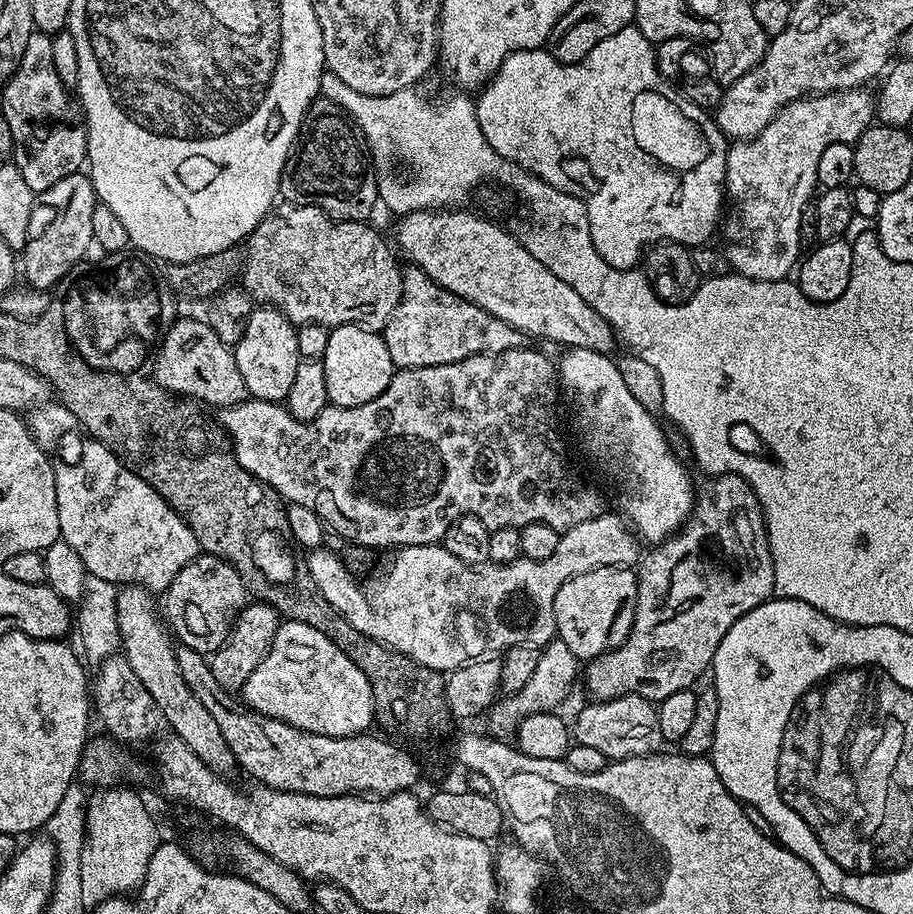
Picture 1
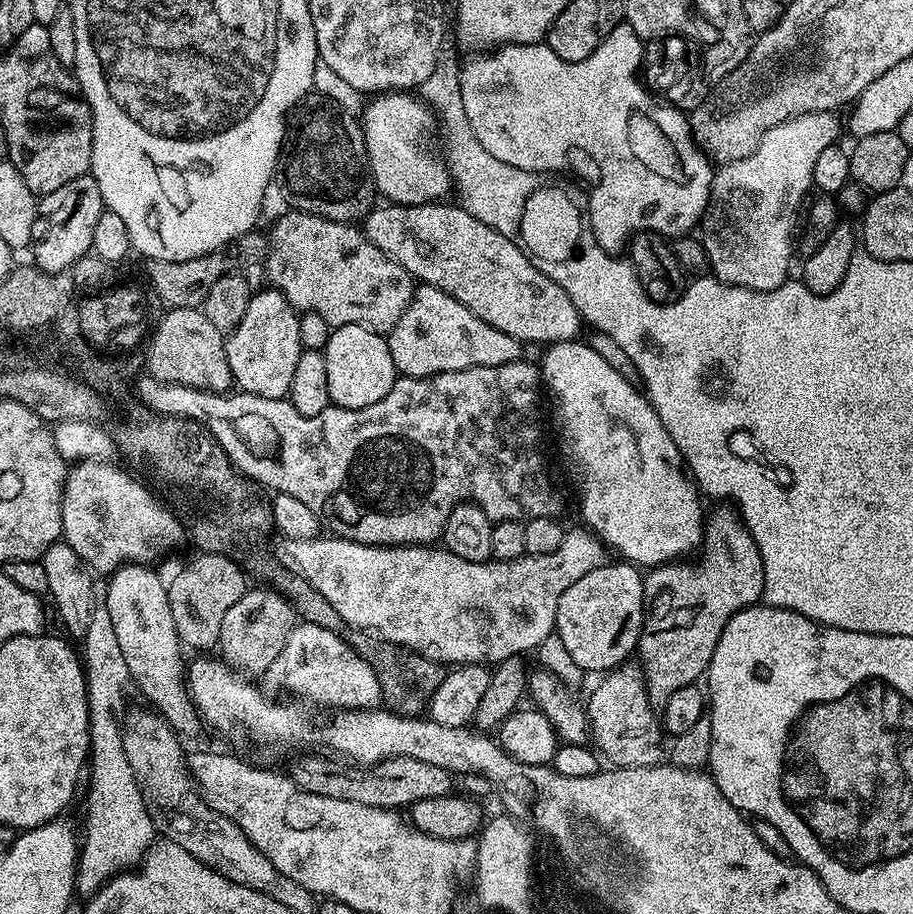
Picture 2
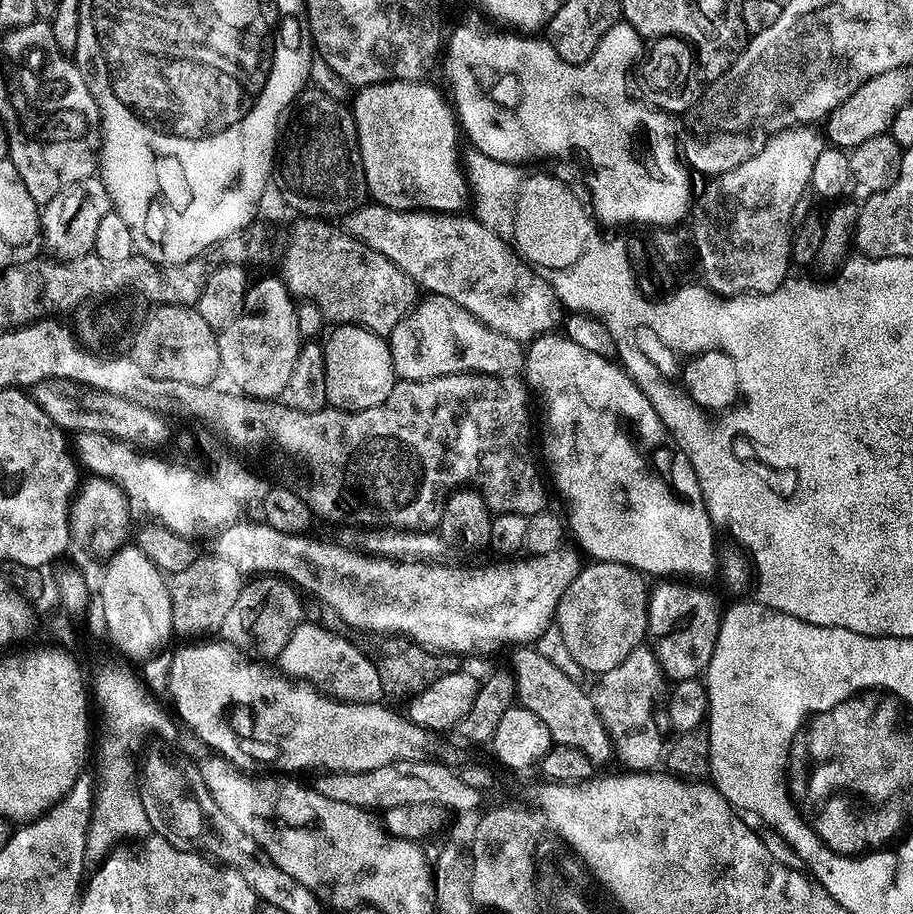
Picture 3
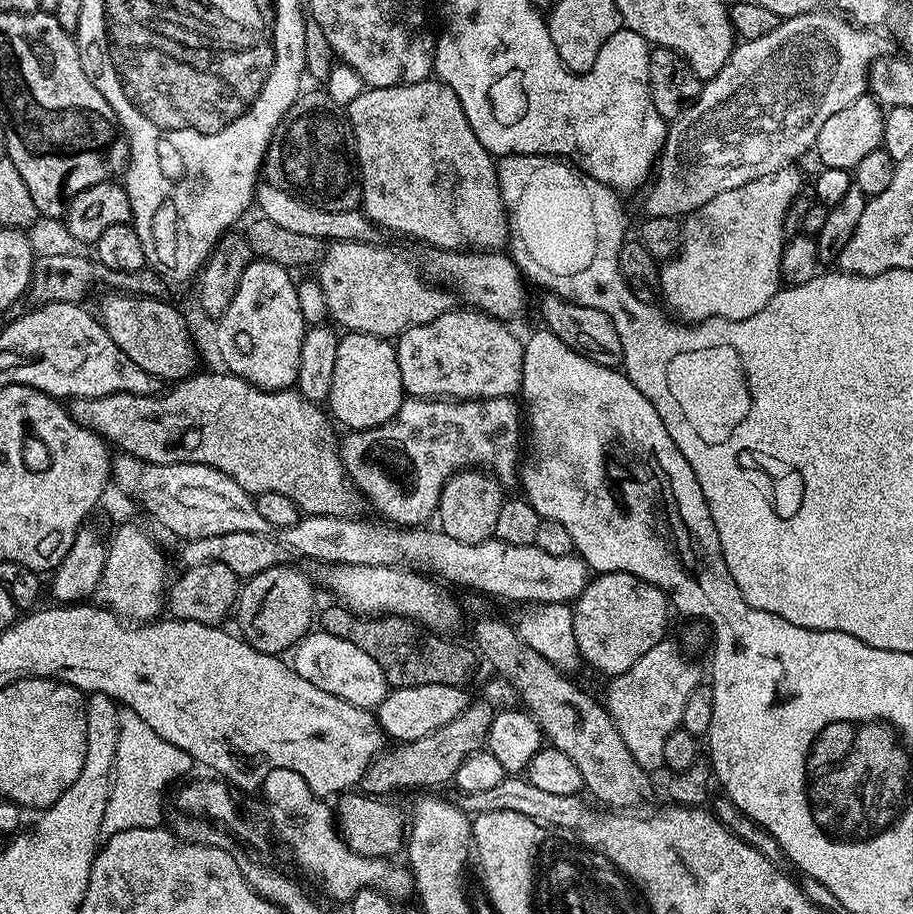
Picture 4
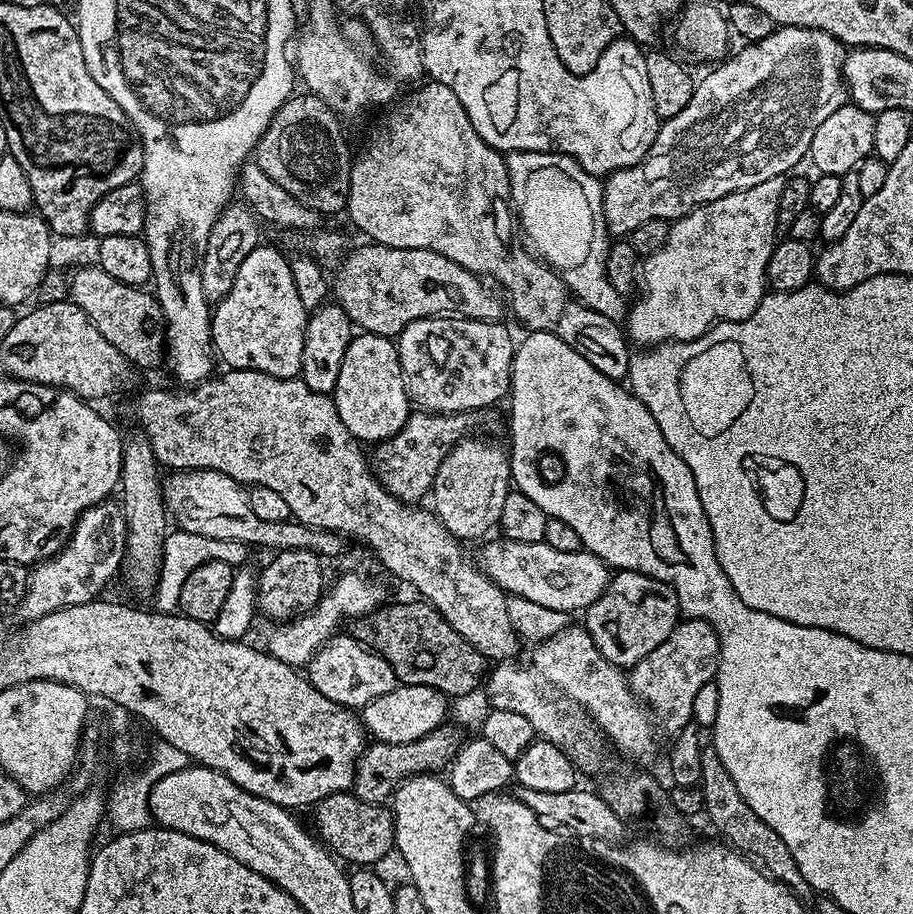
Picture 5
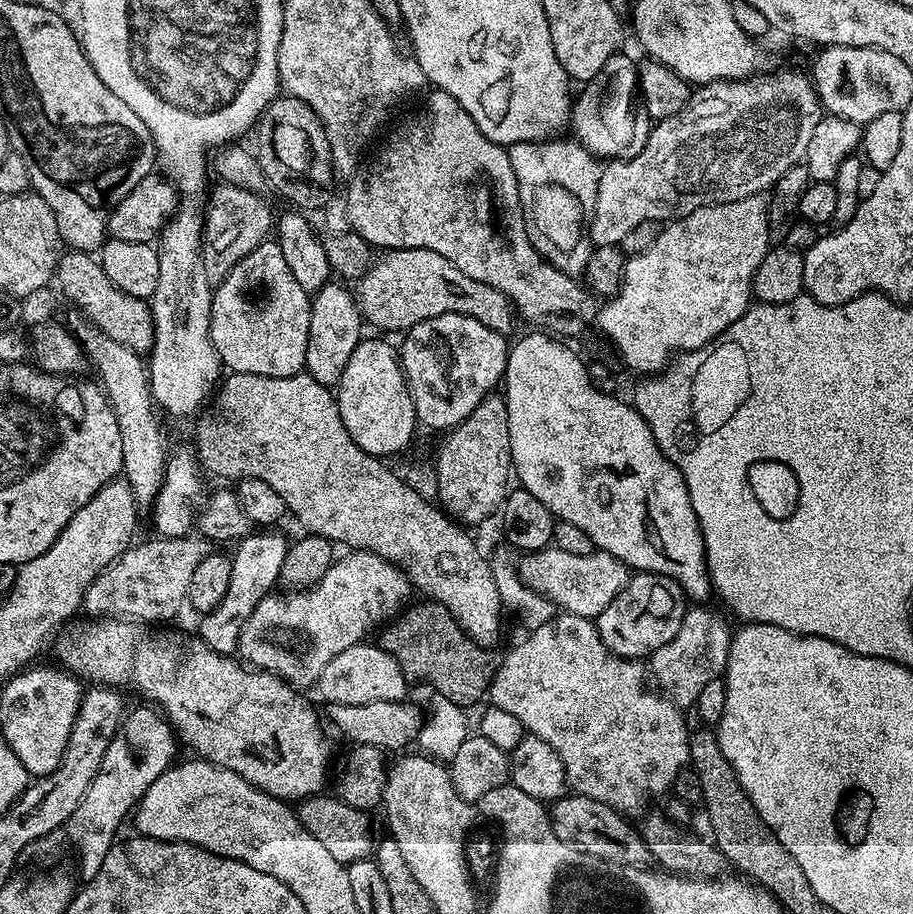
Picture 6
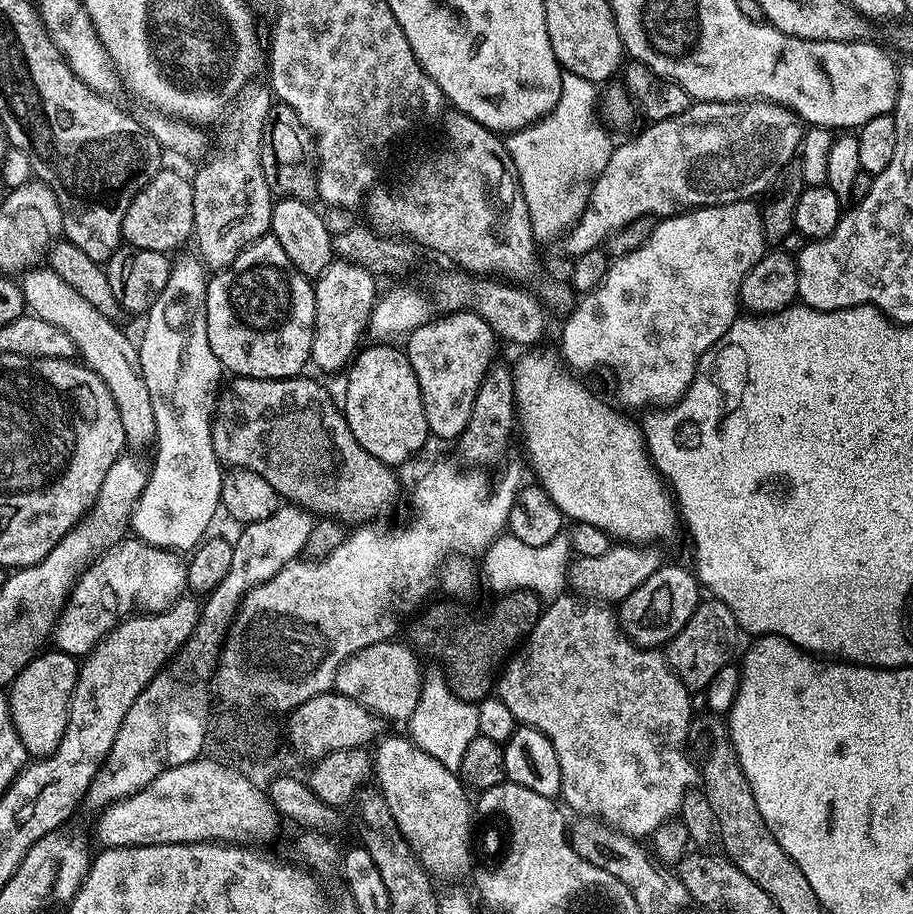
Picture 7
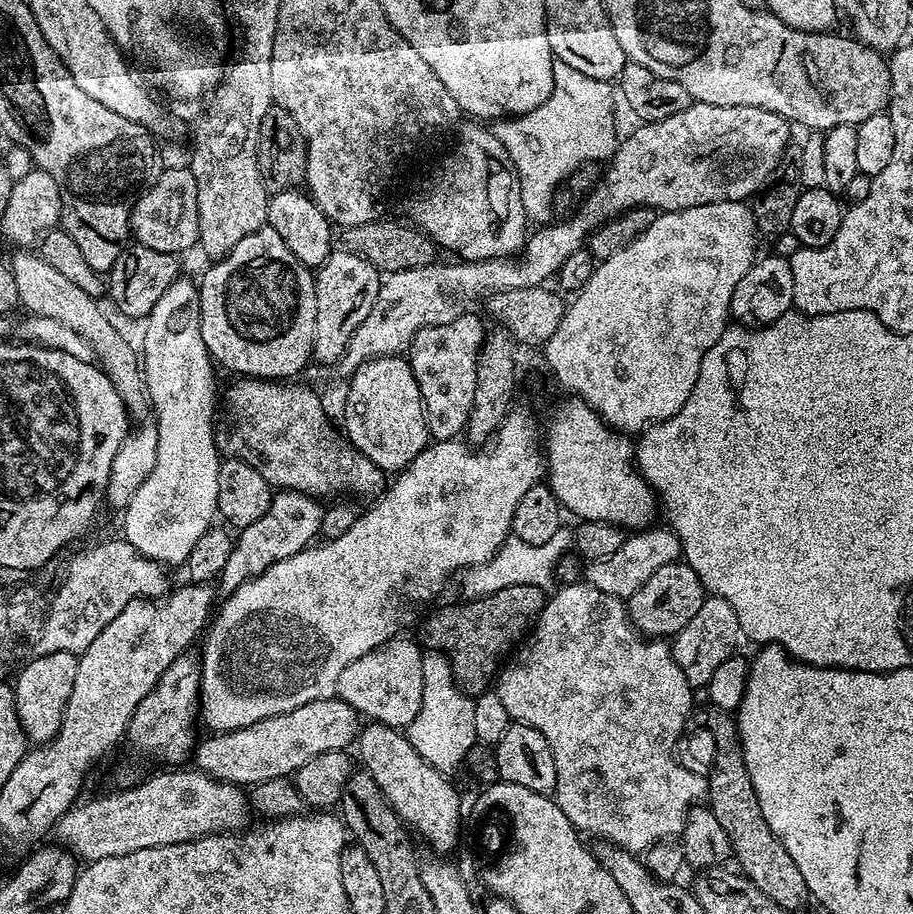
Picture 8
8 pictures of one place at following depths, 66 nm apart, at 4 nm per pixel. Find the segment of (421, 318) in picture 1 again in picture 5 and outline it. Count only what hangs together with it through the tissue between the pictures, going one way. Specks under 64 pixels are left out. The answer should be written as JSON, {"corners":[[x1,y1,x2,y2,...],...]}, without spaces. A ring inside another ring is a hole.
{"corners":[[459,314,410,322,398,337,400,365,409,401,425,412,474,412,498,403,503,396,505,399,512,386,514,339,502,325,490,320,470,320]]}

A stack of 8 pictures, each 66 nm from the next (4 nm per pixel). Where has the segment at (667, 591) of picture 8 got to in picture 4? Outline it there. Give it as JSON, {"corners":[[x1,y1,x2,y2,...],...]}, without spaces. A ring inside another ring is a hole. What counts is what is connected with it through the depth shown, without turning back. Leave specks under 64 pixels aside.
{"corners":[[601,572,593,575,588,584,582,590,582,594,577,596,572,609,574,618,574,638,580,651,581,661,585,665,589,664,592,668,597,668,600,672,605,672,608,678,620,676,650,646,654,646,660,640,665,639,668,628,668,612,670,613,670,600,665,592,658,586,646,582,629,572]]}

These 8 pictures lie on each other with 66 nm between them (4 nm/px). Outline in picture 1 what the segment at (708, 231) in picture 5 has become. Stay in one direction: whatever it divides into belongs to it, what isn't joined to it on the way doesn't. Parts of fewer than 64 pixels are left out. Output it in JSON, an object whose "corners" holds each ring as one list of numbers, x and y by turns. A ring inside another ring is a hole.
{"corners":[[859,87,845,88,842,92,805,95,804,99,787,104,752,140,736,142,729,147,724,179,726,211,722,216,722,251,735,275,755,280,787,280,793,275,802,256,800,223,804,220,804,207,807,204,809,207,818,188,818,157,826,146,855,145,856,139,874,123,876,100,873,93,871,96,864,91,868,90]]}

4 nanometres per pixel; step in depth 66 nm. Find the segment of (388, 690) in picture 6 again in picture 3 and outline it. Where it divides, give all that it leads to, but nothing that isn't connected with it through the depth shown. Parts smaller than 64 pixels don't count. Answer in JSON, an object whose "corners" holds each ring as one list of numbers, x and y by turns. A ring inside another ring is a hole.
{"corners":[[319,622,311,623,301,623,286,643,285,648,281,650,278,657,279,671,297,682,307,682,321,692,337,700,347,700,350,704,371,704,379,701,382,696,380,679,371,655,363,647,353,644,347,635,337,634,328,628,323,628]]}

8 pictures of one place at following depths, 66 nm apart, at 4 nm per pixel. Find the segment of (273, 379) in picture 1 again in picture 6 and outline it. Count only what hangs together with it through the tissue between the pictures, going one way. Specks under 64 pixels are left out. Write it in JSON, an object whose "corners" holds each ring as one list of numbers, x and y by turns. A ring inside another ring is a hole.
{"corners":[[265,239,212,293,210,334,221,365,232,372,295,376,304,368,310,334,310,294,298,286,275,239]]}

